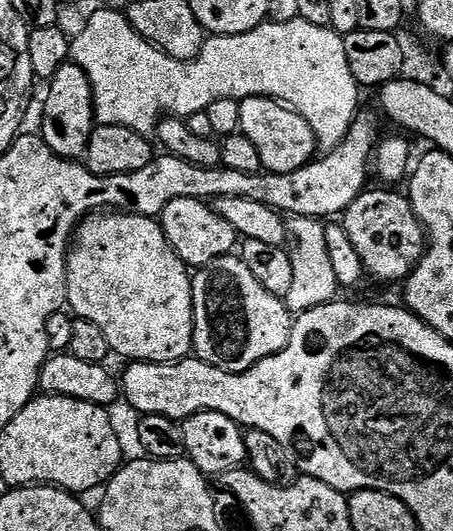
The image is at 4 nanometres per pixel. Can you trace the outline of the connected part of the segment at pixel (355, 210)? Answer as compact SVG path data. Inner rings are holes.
M367 188L346 208L344 226L352 247L363 263L365 272L370 277L379 277L382 281L405 282L413 273L423 253L426 251L428 238L409 196L405 192L393 193L393 188Z

